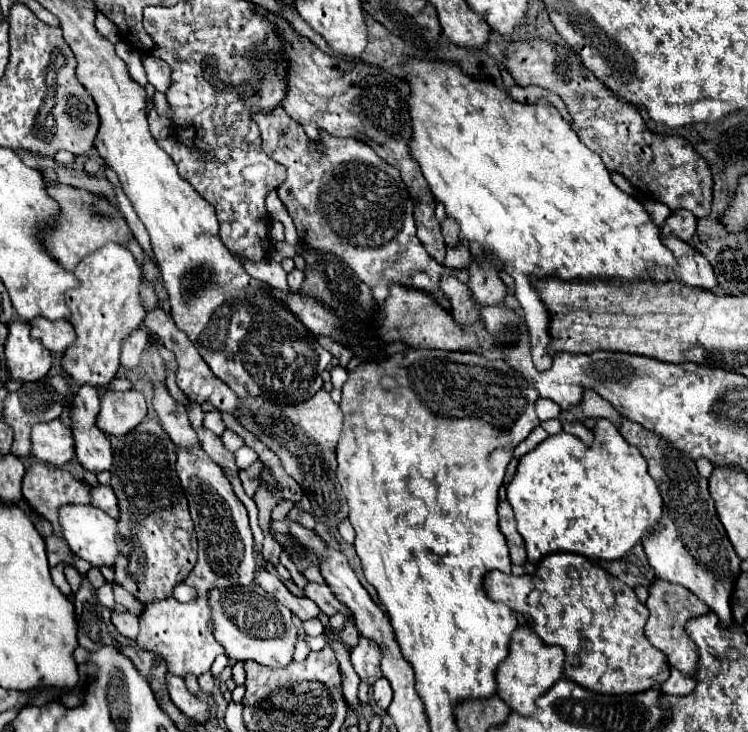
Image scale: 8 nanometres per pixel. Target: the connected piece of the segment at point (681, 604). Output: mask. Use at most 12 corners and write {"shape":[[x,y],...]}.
{"shape":[[656,578],[644,636],[668,664],[694,676],[686,620],[710,608],[680,584]]}

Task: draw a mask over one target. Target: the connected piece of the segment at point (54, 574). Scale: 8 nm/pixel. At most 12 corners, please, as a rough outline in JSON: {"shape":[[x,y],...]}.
{"shape":[[64,564],[50,569],[54,584],[64,595],[71,593],[66,580]]}

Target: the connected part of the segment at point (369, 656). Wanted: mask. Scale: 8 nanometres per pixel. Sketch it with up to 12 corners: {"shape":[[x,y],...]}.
{"shape":[[360,636],[350,650],[354,670],[370,686],[382,678],[380,652],[374,640]]}

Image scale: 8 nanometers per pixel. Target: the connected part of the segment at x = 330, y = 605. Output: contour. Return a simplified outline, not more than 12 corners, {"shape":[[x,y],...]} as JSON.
{"shape":[[308,584],[304,594],[318,604],[322,614],[342,612],[352,618],[326,584]]}

